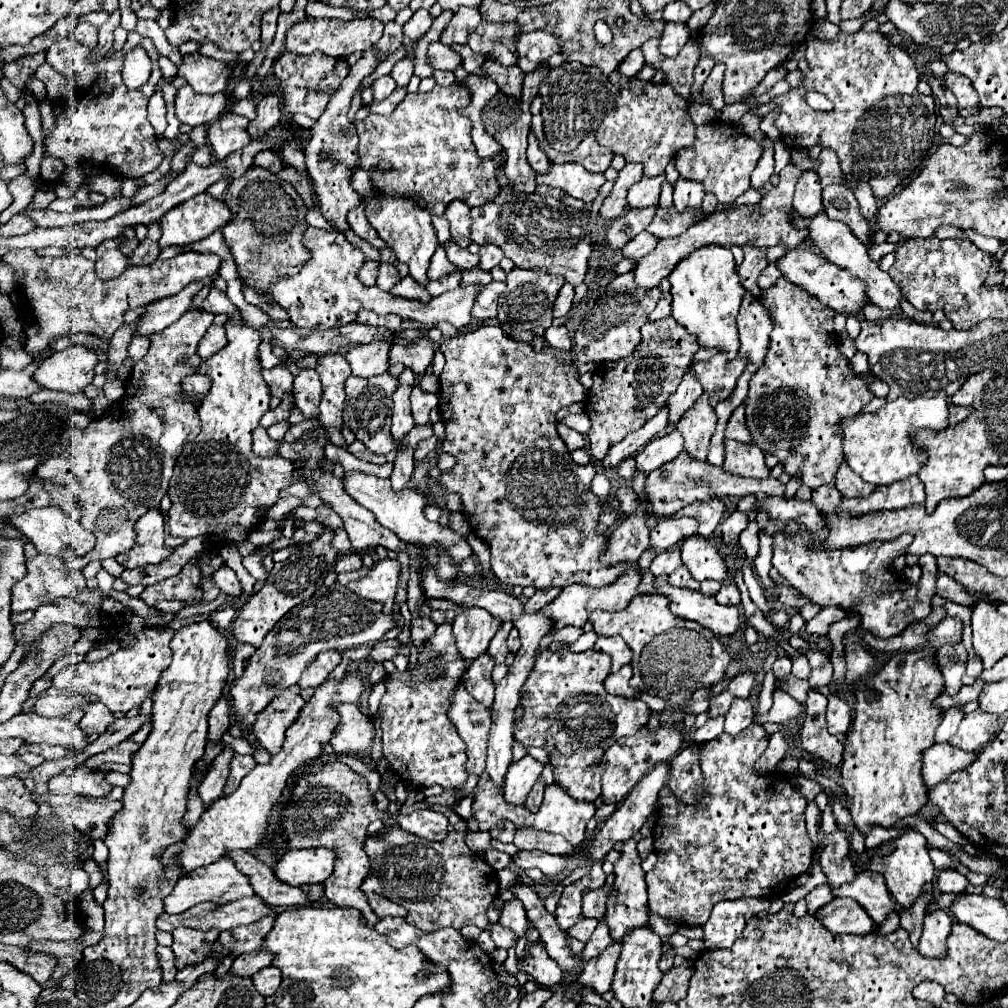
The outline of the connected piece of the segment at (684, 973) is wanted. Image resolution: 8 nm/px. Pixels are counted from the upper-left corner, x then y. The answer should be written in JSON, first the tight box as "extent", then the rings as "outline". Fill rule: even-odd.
{"extent":[653,964,693,1002],"outline":[[[683,964],[683,966],[673,966],[659,982],[659,986],[655,988],[653,1000],[655,1002],[679,1002],[687,996],[687,986],[689,986],[689,978],[693,976],[693,968],[691,964]]]}

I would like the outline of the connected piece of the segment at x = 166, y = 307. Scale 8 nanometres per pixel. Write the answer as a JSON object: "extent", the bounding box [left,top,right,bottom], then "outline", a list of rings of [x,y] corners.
{"extent":[137,278,213,336],"outline":[[[207,278],[203,282],[197,284],[189,284],[189,288],[183,288],[179,294],[175,296],[167,296],[163,300],[157,300],[153,304],[149,304],[145,308],[145,314],[139,318],[137,322],[137,336],[151,336],[155,332],[161,332],[163,328],[171,326],[173,322],[177,322],[181,318],[183,312],[187,312],[191,308],[193,296],[205,286],[211,284],[213,278]]]}

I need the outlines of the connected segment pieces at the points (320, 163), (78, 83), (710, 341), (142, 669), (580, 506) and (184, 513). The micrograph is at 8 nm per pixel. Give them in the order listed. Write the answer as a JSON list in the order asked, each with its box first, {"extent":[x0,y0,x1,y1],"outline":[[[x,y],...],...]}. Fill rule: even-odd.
[{"extent":[305,48,383,260],"outline":[[[375,48],[371,52],[363,52],[363,56],[351,66],[349,76],[345,78],[345,84],[341,84],[341,88],[331,96],[325,112],[321,114],[321,118],[313,124],[311,132],[309,132],[309,140],[305,142],[305,158],[307,158],[307,172],[315,184],[315,194],[319,196],[321,202],[321,214],[333,222],[341,232],[345,232],[347,240],[351,240],[353,244],[357,244],[367,260],[379,260],[379,250],[369,246],[365,240],[357,238],[353,234],[353,230],[347,224],[347,212],[357,206],[359,194],[353,190],[351,186],[351,176],[353,176],[353,168],[359,166],[359,152],[357,152],[357,130],[353,126],[353,122],[349,122],[347,112],[351,106],[351,98],[353,94],[361,88],[361,82],[371,76],[375,72],[375,68],[381,64],[383,56],[381,52],[377,52]]]},{"extent":[45,32,163,178],"outline":[[[129,32],[127,42],[119,52],[97,58],[95,62],[91,62],[91,50],[71,38],[53,44],[53,48],[47,50],[47,64],[51,64],[59,74],[73,82],[75,98],[61,114],[57,114],[53,130],[45,136],[45,154],[53,158],[63,158],[71,152],[79,158],[79,164],[97,162],[101,166],[115,168],[123,174],[123,178],[145,176],[147,172],[153,172],[163,160],[157,136],[147,120],[147,102],[153,96],[157,82],[161,80],[157,58],[159,52],[153,42],[137,32]],[[135,46],[143,46],[147,50],[149,58],[153,60],[153,74],[145,86],[129,90],[121,82],[121,66],[125,52]],[[103,86],[113,86],[113,90],[105,92]]]},{"extent":[669,244,745,358],"outline":[[[707,244],[697,248],[687,258],[683,258],[673,272],[669,274],[671,296],[673,296],[673,318],[689,328],[705,348],[721,348],[729,354],[729,358],[737,356],[739,350],[739,332],[735,324],[735,316],[739,312],[741,296],[745,288],[741,286],[737,264],[729,248],[719,244]]]},{"extent":[53,628,173,712],"outline":[[[143,628],[135,632],[137,642],[131,648],[119,648],[115,654],[107,656],[105,660],[99,660],[95,664],[91,662],[79,662],[75,666],[63,668],[57,676],[53,676],[53,686],[65,688],[77,694],[97,696],[99,702],[103,702],[111,712],[127,712],[133,706],[139,706],[143,698],[157,688],[157,680],[161,672],[171,664],[173,652],[169,648],[169,640],[173,638],[171,628]]]},{"extent":[427,324,657,594],"outline":[[[481,324],[475,332],[467,332],[467,334],[459,334],[455,338],[447,338],[439,344],[439,350],[443,352],[445,356],[445,368],[439,376],[439,414],[441,414],[441,420],[445,424],[445,432],[447,432],[447,438],[445,438],[445,444],[443,444],[443,452],[449,452],[451,456],[455,456],[457,464],[449,470],[449,472],[441,472],[439,480],[433,480],[429,478],[427,480],[427,492],[433,496],[433,498],[443,498],[443,492],[455,492],[461,496],[461,512],[465,514],[465,520],[469,522],[471,526],[471,532],[481,538],[489,550],[491,550],[491,568],[495,572],[495,576],[503,582],[503,584],[511,584],[511,586],[533,586],[533,588],[565,588],[569,584],[583,584],[583,586],[589,586],[589,588],[603,588],[603,586],[609,586],[613,584],[625,570],[629,568],[635,568],[641,572],[641,582],[639,582],[639,588],[637,592],[639,594],[655,594],[657,588],[655,588],[655,576],[649,572],[649,570],[641,570],[637,566],[637,562],[623,562],[623,564],[615,564],[615,566],[603,566],[601,564],[601,554],[607,550],[607,544],[609,544],[609,532],[607,534],[599,534],[597,532],[597,522],[599,522],[599,516],[603,512],[603,502],[591,492],[591,480],[595,478],[597,470],[593,464],[577,464],[573,462],[571,454],[567,452],[565,448],[565,442],[559,438],[557,430],[555,430],[555,414],[559,408],[563,406],[569,406],[573,402],[581,402],[583,396],[585,396],[585,388],[581,386],[581,382],[577,380],[577,366],[573,362],[573,352],[571,350],[559,350],[559,348],[553,348],[549,344],[543,346],[543,350],[535,350],[531,346],[531,342],[517,342],[513,340],[511,336],[507,336],[499,326],[485,326]]]},{"extent":[169,318,295,546],"outline":[[[231,318],[225,324],[227,330],[227,346],[215,352],[213,356],[205,358],[197,372],[205,372],[213,380],[213,388],[203,398],[199,408],[201,418],[201,432],[195,438],[193,444],[187,444],[177,458],[175,472],[169,486],[171,496],[171,510],[169,510],[169,532],[171,536],[183,536],[185,540],[199,536],[209,538],[213,546],[219,546],[223,542],[223,536],[227,536],[227,530],[233,524],[241,524],[247,532],[257,530],[261,524],[261,516],[277,502],[279,490],[291,486],[295,478],[291,476],[295,470],[295,464],[291,460],[283,460],[279,454],[269,458],[259,458],[251,452],[251,432],[259,426],[261,416],[269,410],[269,386],[261,376],[261,362],[259,362],[259,344],[261,334],[253,326],[249,326],[243,318],[239,322],[233,322]]]}]

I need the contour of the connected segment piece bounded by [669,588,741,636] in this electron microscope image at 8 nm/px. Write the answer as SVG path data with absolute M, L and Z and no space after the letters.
M681 588L677 596L669 596L669 600L669 608L675 616L705 624L705 628L711 628L717 636L733 634L741 624L737 606L721 606L713 596L705 596L699 590Z

